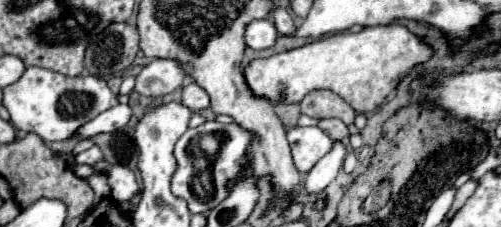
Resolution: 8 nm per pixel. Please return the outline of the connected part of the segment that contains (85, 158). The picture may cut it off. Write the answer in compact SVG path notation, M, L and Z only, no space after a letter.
M93 146L93 148L77 154L77 156L75 156L75 162L77 162L77 164L95 164L95 162L99 162L101 158L103 158L101 150L99 150L97 146Z

